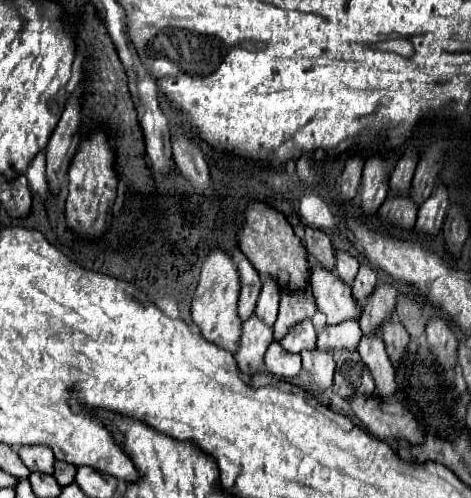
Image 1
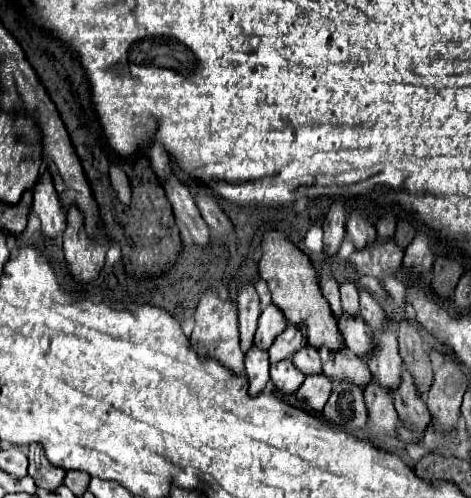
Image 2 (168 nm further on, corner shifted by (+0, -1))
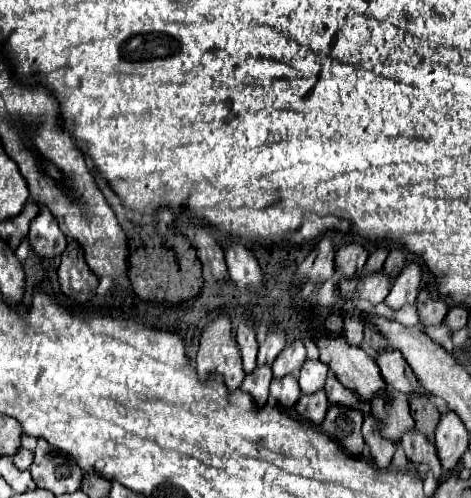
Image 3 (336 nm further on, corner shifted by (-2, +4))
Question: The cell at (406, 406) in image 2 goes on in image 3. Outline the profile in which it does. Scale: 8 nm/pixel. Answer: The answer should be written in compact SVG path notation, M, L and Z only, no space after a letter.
M413 429L413 431L409 431L407 435L403 435L401 447L403 447L407 459L409 459L413 465L425 463L437 481L443 477L443 469L441 469L441 465L439 465L439 457L437 457L437 453L435 453L435 445L433 445L425 435L421 435L419 431Z

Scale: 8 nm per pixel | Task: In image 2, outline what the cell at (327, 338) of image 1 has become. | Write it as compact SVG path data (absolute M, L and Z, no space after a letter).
M345 346L329 354L327 362L323 364L323 372L333 380L351 380L353 384L363 388L371 380L367 362L363 362L361 356L353 356L353 352L345 350Z

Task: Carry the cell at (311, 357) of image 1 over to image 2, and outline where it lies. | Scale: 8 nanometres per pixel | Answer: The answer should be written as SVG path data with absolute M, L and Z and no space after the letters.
M311 374L305 378L301 388L297 390L297 400L305 400L309 408L313 410L323 410L325 402L329 400L331 394L331 378L325 374Z

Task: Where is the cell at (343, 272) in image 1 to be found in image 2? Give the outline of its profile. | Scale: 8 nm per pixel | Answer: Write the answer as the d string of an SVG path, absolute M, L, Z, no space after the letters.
M345 280L341 282L341 304L345 314L355 316L357 314L357 306L359 306L359 296L357 296L357 284L355 280Z

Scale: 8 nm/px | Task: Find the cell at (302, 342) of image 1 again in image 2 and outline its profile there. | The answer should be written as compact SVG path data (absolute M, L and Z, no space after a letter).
M303 344L295 354L293 354L293 364L303 372L303 374L319 374L321 372L321 360L319 352L313 350L313 346Z

